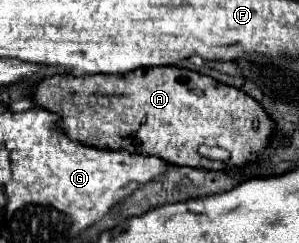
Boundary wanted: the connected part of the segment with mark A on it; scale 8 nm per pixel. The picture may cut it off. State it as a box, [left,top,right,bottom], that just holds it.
[32,66,274,168]

